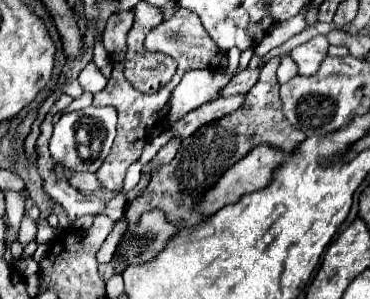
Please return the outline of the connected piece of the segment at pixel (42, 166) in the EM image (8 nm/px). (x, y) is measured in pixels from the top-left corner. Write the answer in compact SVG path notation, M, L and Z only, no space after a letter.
M61 95L52 106L47 117L45 117L45 121L41 123L40 135L39 139L37 139L37 151L39 151L39 173L43 177L45 191L59 205L63 205L63 209L69 215L69 219L79 219L81 215L99 215L99 213L103 213L107 203L103 199L95 197L95 195L79 193L77 189L69 187L63 177L55 177L55 173L53 173L53 159L49 155L49 149L47 149L49 139L51 139L53 133L52 118L56 113L71 105L71 101L73 101L73 97Z

